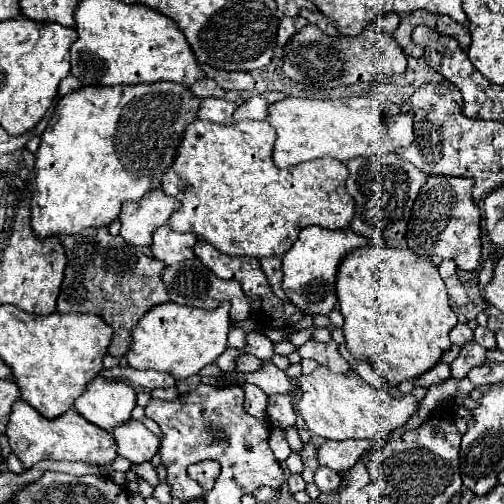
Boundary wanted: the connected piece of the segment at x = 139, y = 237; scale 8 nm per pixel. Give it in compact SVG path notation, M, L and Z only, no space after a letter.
M162 189L148 191L140 201L136 203L124 203L120 213L120 235L126 243L132 243L136 247L150 247L152 245L152 233L166 225L170 215L180 209L180 201L168 197Z

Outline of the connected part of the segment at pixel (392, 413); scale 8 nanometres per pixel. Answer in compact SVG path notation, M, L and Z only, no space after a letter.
M316 367L300 379L300 399L296 411L306 421L308 429L324 439L378 439L402 427L418 409L414 395L394 399L390 393L378 391L358 375L332 375L324 367Z

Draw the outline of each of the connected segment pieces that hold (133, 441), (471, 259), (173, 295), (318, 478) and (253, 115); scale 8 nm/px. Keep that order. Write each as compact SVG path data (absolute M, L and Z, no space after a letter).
M130 419L128 423L124 423L124 427L116 427L112 435L118 443L118 455L128 459L130 463L150 461L158 451L160 439L152 431L148 431L140 421Z
M428 177L422 187L406 231L406 243L416 255L430 257L432 263L452 259L462 271L476 271L480 265L480 209L472 199L472 179Z
M188 259L176 265L168 265L162 271L162 283L170 295L170 301L180 303L180 305L190 305L190 307L198 307L198 309L216 309L222 301L230 301L232 309L230 309L230 319L232 321L246 321L250 319L250 305L252 301L248 299L248 295L244 295L242 285L238 281L224 281L218 279L210 269L206 269L200 259Z
M318 467L316 475L314 475L314 483L318 485L318 489L320 489L322 493L328 493L328 491L338 489L340 481L342 481L342 477L340 477L336 471L328 469L328 467Z
M256 95L256 97L250 97L244 105L240 105L234 113L234 119L236 121L246 121L246 119L252 119L252 121L264 121L266 119L266 99Z

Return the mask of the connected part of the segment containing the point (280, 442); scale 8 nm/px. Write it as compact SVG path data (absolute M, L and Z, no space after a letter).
M279 427L271 430L269 446L279 462L285 461L292 453L288 442L284 439L284 432Z

